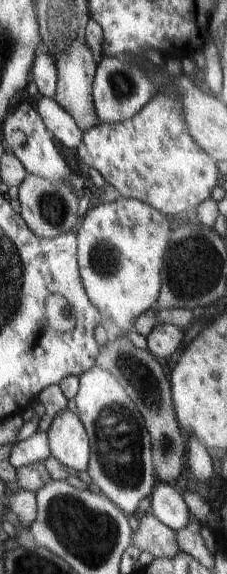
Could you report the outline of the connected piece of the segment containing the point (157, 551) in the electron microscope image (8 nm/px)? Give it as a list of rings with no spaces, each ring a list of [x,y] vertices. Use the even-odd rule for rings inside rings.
[[[138,514],[138,518],[138,531],[133,533],[132,541],[141,552],[146,551],[155,558],[174,557],[183,552],[175,531],[160,523],[154,514]]]

